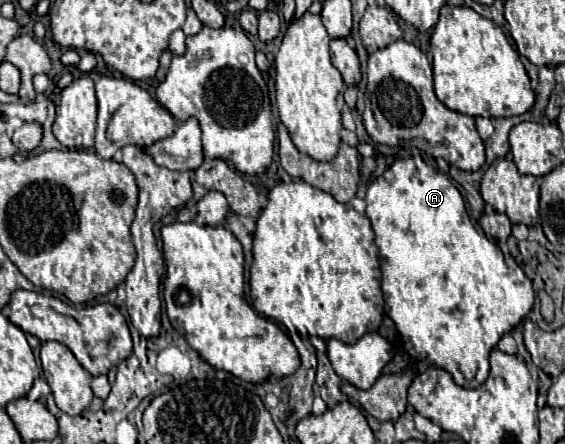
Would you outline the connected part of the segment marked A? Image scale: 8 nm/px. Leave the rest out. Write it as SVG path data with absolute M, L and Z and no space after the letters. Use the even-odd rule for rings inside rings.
M411 155L411 157L403 157L403 159L395 159L395 163L385 169L383 175L379 175L367 189L367 211L365 215L369 217L371 221L371 227L373 227L373 233L375 233L375 243L379 247L379 255L381 255L381 273L383 273L383 279L381 279L381 289L383 289L383 297L385 297L385 313L393 319L393 323L397 325L399 329L399 335L401 335L401 341L403 341L403 349L421 365L429 365L429 367L441 367L445 371L451 373L453 381L465 389L473 389L473 387L479 387L485 383L487 375L489 375L489 353L491 349L497 345L497 341L513 331L515 325L519 325L525 315L531 311L533 307L533 301L535 301L535 293L533 293L533 287L531 287L531 281L529 277L523 273L523 269L515 263L515 259L511 259L511 256L505 256L501 253L501 249L489 241L485 235L477 233L477 229L473 227L469 215L467 215L467 209L465 209L465 201L459 193L459 189L449 181L447 175L443 175L439 169L427 165L421 155Z

